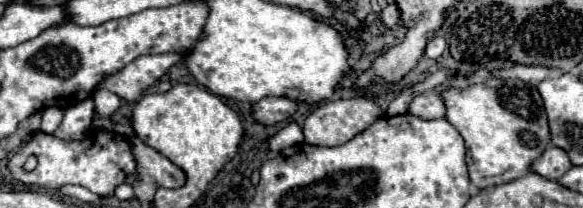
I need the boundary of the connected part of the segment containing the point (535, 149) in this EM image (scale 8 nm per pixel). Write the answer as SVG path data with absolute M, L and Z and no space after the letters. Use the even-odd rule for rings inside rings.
M490 78L468 88L444 92L446 120L466 142L466 164L470 180L478 188L512 182L530 172L532 162L550 146L548 118L534 84L518 78Z

